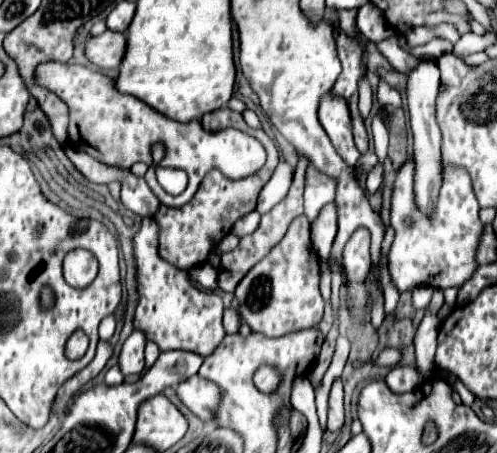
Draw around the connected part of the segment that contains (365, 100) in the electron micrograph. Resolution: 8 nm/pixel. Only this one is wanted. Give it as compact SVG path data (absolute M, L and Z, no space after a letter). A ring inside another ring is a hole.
M363 79L361 85L359 85L359 113L363 119L367 119L369 111L371 111L373 104L373 92L372 88L369 87L369 81Z

